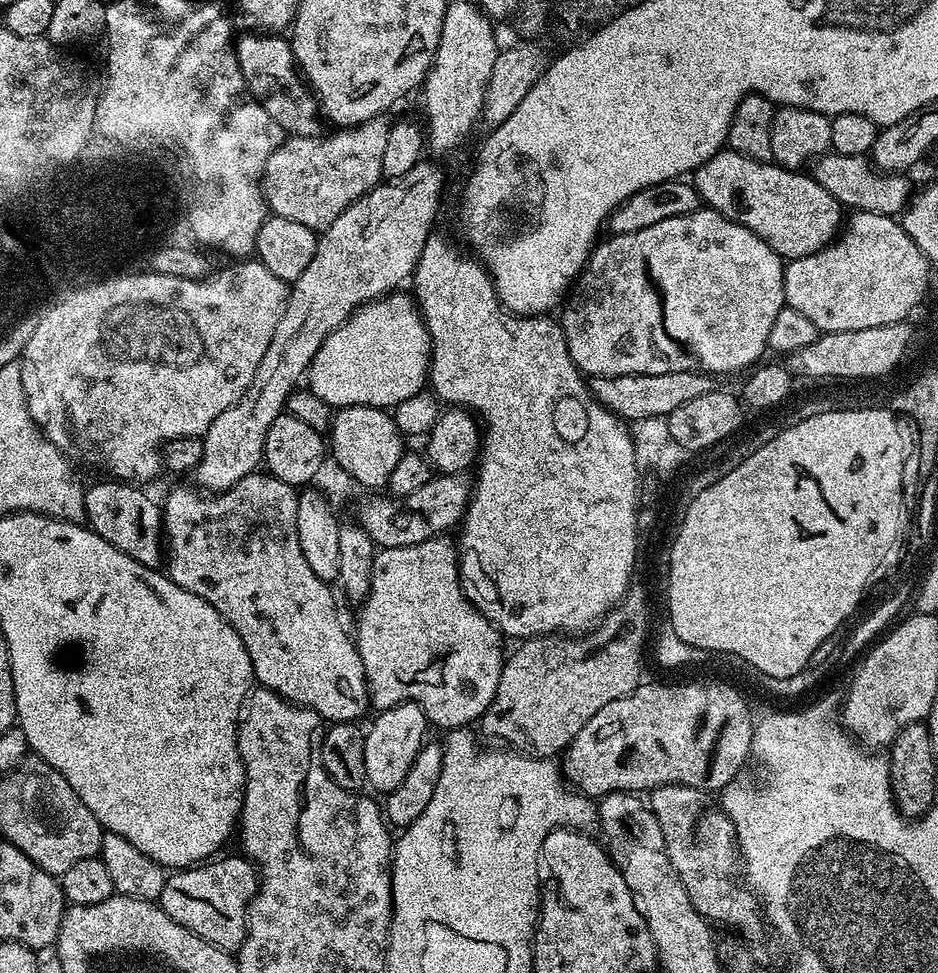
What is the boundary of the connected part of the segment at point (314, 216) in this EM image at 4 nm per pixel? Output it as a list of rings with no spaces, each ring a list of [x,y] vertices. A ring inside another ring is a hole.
[[[375,116],[357,124],[354,128],[336,130],[333,136],[320,140],[315,136],[292,136],[270,154],[262,179],[264,200],[273,216],[290,218],[290,222],[302,222],[302,226],[323,230],[342,214],[358,198],[381,183],[383,177],[382,156],[385,153],[389,121],[384,116]]]

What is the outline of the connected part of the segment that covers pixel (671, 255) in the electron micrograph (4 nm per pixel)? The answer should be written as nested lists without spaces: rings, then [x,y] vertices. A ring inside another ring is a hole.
[[[701,210],[699,212],[691,212],[685,216],[675,216],[674,218],[666,218],[666,222],[654,222],[654,226],[646,226],[646,230],[638,230],[637,232],[622,232],[612,234],[602,243],[599,243],[592,249],[592,255],[588,257],[588,261],[584,264],[584,268],[580,271],[580,275],[576,277],[571,289],[570,295],[567,297],[566,305],[568,309],[564,312],[564,320],[562,319],[562,327],[564,329],[564,337],[568,343],[570,350],[570,358],[581,373],[593,376],[621,376],[622,374],[670,374],[671,372],[695,372],[697,370],[709,374],[717,374],[716,372],[736,372],[739,368],[751,369],[757,363],[763,352],[768,348],[768,335],[770,334],[770,326],[774,326],[774,318],[778,318],[778,314],[785,308],[784,303],[784,270],[786,267],[782,257],[772,249],[766,242],[762,242],[762,238],[758,238],[758,234],[754,234],[744,224],[739,224],[733,220],[727,220],[725,216],[719,216],[718,213],[711,210]]]

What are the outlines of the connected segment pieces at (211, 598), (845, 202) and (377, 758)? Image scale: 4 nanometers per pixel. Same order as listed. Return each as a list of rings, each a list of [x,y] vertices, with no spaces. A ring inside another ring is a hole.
[[[257,470],[251,472],[246,478],[242,478],[234,486],[230,486],[225,492],[215,494],[205,494],[203,491],[192,488],[176,488],[165,500],[162,500],[162,540],[166,545],[166,575],[173,580],[182,590],[190,594],[198,594],[242,638],[246,646],[246,654],[250,654],[252,663],[252,675],[255,683],[261,688],[268,688],[271,692],[276,692],[283,700],[290,701],[291,704],[299,704],[301,708],[312,708],[320,715],[321,721],[334,724],[350,724],[359,721],[360,715],[364,711],[369,711],[368,703],[368,679],[364,676],[362,658],[358,654],[353,637],[350,632],[344,629],[344,624],[340,621],[340,612],[336,609],[336,600],[332,597],[329,581],[318,578],[314,570],[310,570],[310,565],[306,562],[306,554],[302,554],[302,546],[298,542],[298,492],[295,487],[278,478],[274,478],[267,471]]]
[[[825,154],[815,161],[814,178],[836,201],[848,210],[869,212],[895,217],[903,213],[914,187],[907,175],[898,172],[881,172],[870,163],[868,156],[847,156],[846,154]]]
[[[399,704],[393,708],[387,708],[386,711],[379,713],[375,717],[377,720],[372,725],[367,725],[364,745],[366,746],[366,778],[371,787],[376,787],[380,794],[392,792],[406,778],[406,770],[414,766],[414,758],[418,758],[420,749],[426,743],[424,735],[430,731],[428,717],[416,704]]]

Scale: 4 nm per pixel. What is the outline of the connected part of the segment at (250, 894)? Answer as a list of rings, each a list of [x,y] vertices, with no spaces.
[[[243,855],[223,856],[199,866],[173,871],[164,881],[158,903],[167,916],[178,922],[178,926],[186,926],[186,930],[198,934],[198,938],[202,938],[207,944],[218,946],[223,952],[236,954],[248,933],[248,908],[256,896],[258,868]]]

